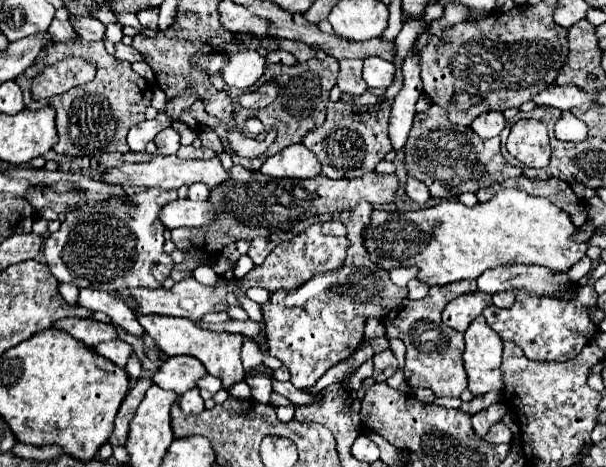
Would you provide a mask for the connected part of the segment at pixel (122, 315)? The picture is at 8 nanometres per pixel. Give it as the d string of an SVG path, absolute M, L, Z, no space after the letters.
M79 289L79 305L91 309L91 311L103 311L107 313L117 325L121 325L125 331L129 331L135 337L143 335L143 327L135 319L133 311L115 295L107 291L97 291L97 289Z

